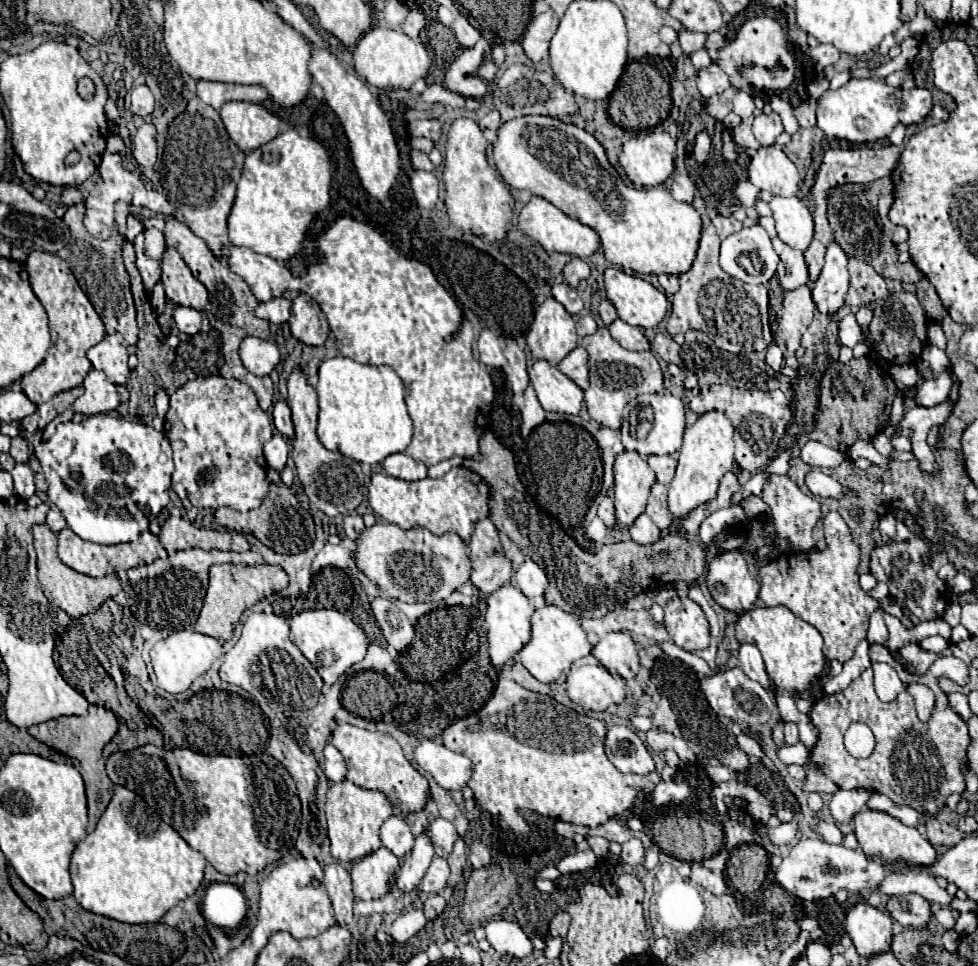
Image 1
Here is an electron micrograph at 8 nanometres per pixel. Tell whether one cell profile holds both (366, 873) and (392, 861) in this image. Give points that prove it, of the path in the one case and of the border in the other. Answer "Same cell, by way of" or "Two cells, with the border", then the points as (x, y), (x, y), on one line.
Same cell, by way of (366, 863)

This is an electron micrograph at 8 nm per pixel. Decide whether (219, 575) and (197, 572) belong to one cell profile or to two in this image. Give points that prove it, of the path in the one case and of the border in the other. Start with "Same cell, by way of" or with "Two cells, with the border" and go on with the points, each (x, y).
Two cells, with the border (194, 628), (204, 604), (204, 597), (209, 585), (209, 570), (212, 568), (212, 565), (243, 564), (254, 567), (254, 565), (265, 564)

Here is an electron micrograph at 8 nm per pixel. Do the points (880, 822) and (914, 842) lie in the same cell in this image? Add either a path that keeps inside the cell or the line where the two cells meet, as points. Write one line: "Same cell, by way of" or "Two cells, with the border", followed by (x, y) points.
Same cell, by way of (911, 836)

